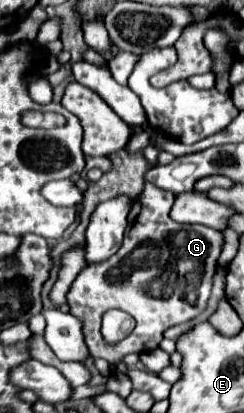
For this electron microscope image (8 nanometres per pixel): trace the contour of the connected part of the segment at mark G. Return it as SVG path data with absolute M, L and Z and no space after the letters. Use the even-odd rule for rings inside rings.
M145 182L142 193L132 203L132 209L128 215L128 231L124 233L122 247L116 251L116 255L112 255L112 259L98 263L98 265L84 267L74 279L74 283L70 285L70 291L66 295L70 313L84 323L84 337L86 337L86 345L92 357L102 357L110 363L116 363L122 359L122 355L128 355L128 353L154 351L164 339L166 329L192 321L206 309L206 303L210 299L212 279L216 273L216 259L220 257L220 251L224 245L224 235L204 225L182 225L182 223L172 221L170 207L173 203L174 194L172 192L164 191L152 183ZM108 309L126 311L136 321L132 335L128 335L124 341L120 341L114 347L106 345L100 335L100 321Z

